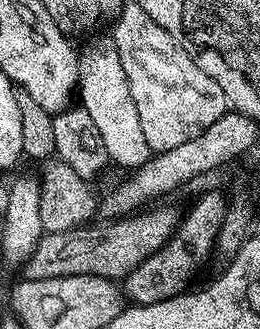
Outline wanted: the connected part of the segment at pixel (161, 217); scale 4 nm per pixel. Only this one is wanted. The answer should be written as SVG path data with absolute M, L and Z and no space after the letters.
M162 206L159 210L149 210L123 217L121 220L111 221L99 234L82 234L86 232L44 233L39 243L36 244L35 250L21 263L21 277L23 279L31 278L32 280L52 280L60 276L96 276L97 278L111 280L123 279L132 268L136 268L145 258L152 256L163 246L170 235L174 233L174 227L180 221L177 212L175 214L170 206Z

